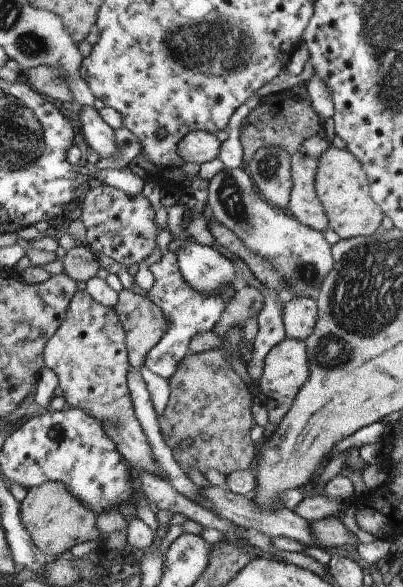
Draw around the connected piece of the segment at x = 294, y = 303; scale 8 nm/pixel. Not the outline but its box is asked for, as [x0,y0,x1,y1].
[282,297,317,340]

